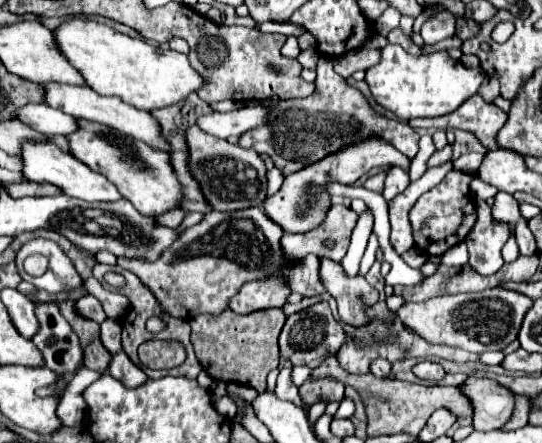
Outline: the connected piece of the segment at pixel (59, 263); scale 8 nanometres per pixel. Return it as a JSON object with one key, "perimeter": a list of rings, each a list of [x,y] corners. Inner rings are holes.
{"perimeter":[[[33,239],[29,241],[17,255],[17,269],[19,275],[33,283],[37,289],[49,291],[49,293],[61,293],[61,291],[75,291],[83,285],[83,279],[77,275],[75,267],[71,265],[69,257],[61,251],[61,247],[53,241],[47,239]],[[31,253],[39,253],[45,255],[49,259],[47,271],[43,275],[29,275],[23,269],[23,261],[31,255]]]}

